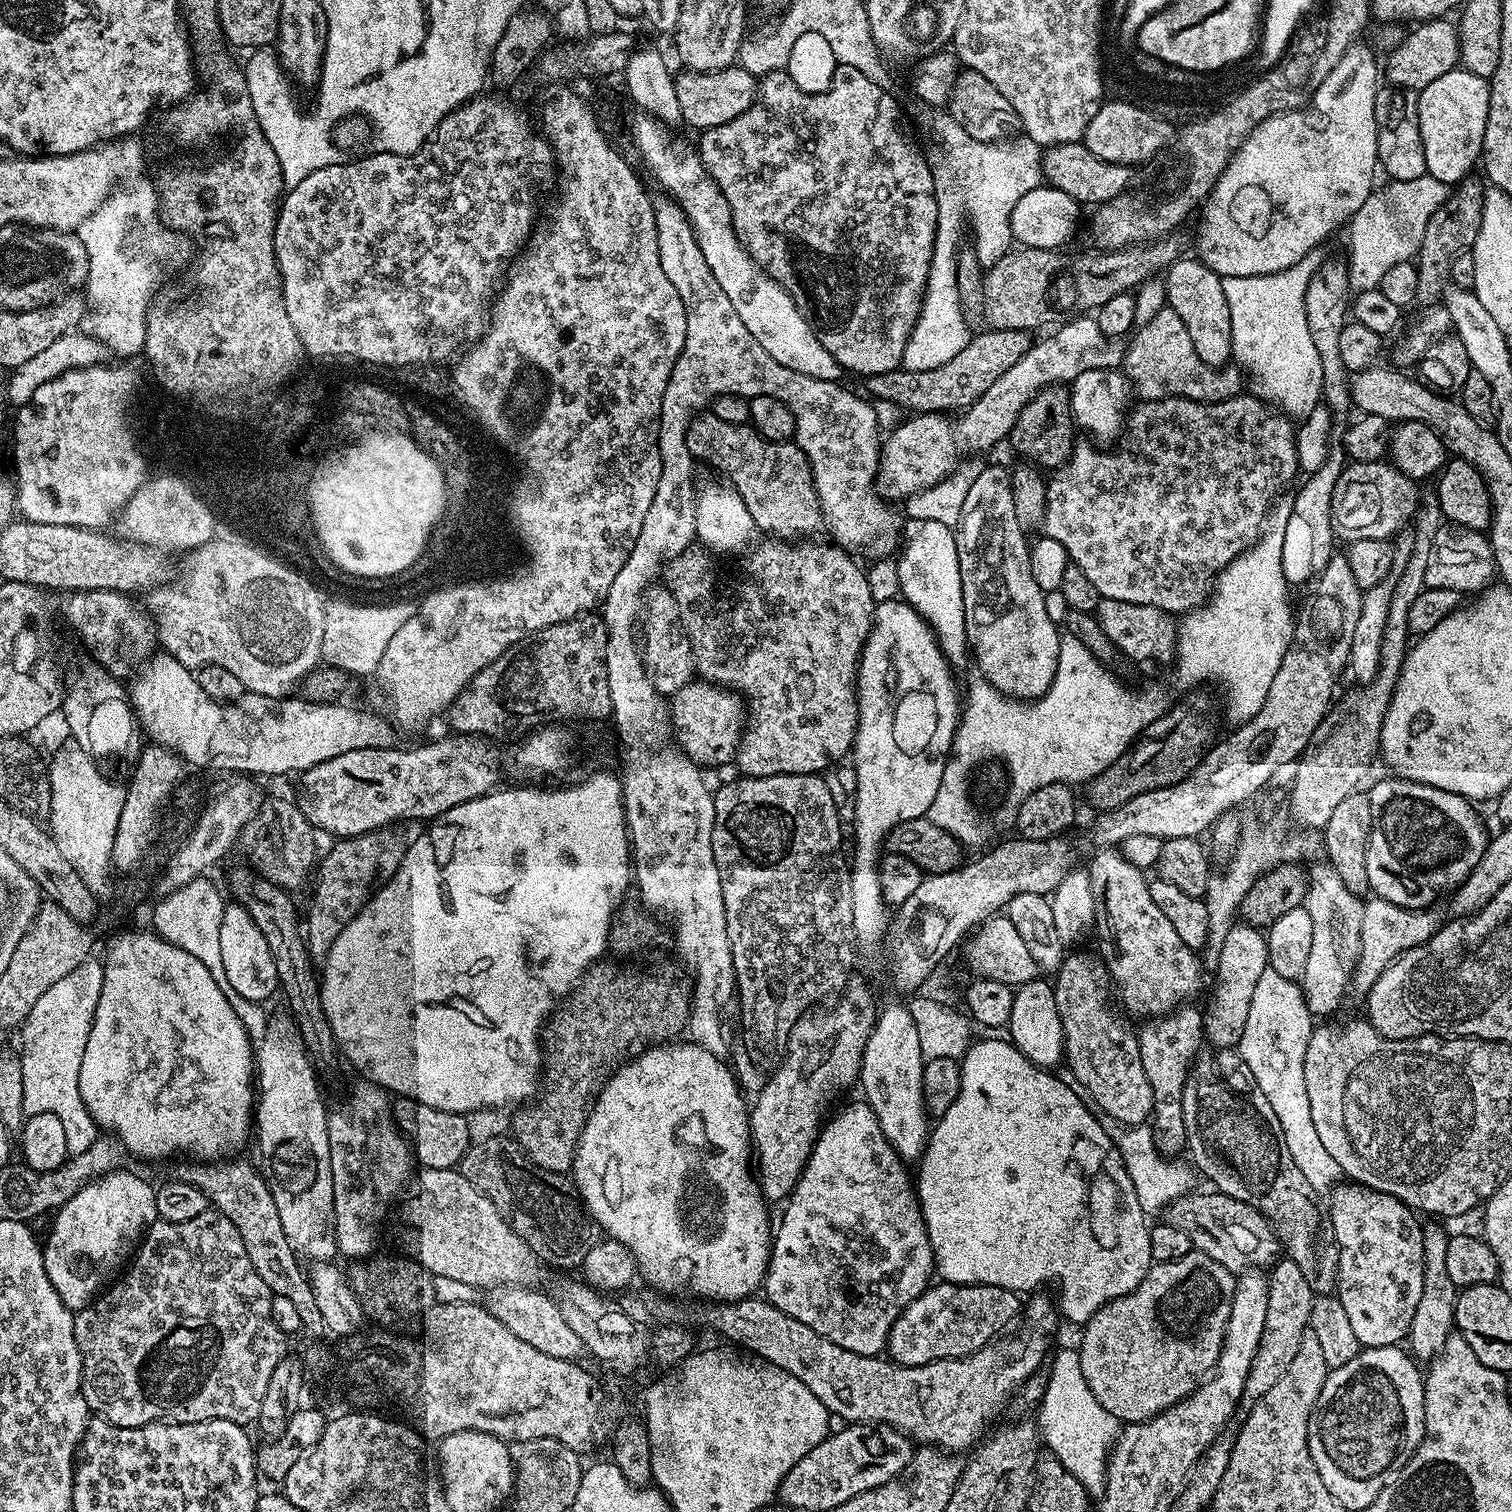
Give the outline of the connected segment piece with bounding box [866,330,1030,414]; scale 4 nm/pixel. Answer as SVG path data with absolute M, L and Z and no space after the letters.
M984 330L981 336L973 335L969 339L968 345L962 350L962 354L957 354L955 358L950 358L946 366L938 366L934 370L918 370L917 372L905 372L903 367L896 368L893 372L886 374L874 374L867 377L868 384L867 395L875 398L877 401L885 400L886 402L896 403L901 410L907 410L909 413L943 413L943 414L960 414L972 404L982 398L982 394L994 385L995 380L1003 374L1004 371L1010 370L1012 366L1024 354L1026 354L1030 345L1030 336L1027 332L1018 330Z

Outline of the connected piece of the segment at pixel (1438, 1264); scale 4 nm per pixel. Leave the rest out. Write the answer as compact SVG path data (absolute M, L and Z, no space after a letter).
M1425 1223L1423 1225L1424 1273L1422 1274L1422 1298L1418 1298L1418 1310L1414 1310L1412 1325L1406 1337L1406 1344L1411 1355L1420 1362L1430 1362L1436 1357L1442 1350L1442 1346L1446 1346L1446 1338L1453 1335L1456 1323L1458 1289L1446 1270L1446 1246L1448 1245L1449 1233L1444 1232L1443 1226L1440 1225L1443 1223L1432 1223L1436 1224Z

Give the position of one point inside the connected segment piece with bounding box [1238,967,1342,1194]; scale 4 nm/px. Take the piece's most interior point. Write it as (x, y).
(1273, 1044)

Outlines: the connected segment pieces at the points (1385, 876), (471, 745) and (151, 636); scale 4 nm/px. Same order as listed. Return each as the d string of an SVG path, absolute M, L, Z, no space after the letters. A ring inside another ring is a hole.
M1387 778L1380 780L1368 792L1372 811L1372 826L1368 829L1366 846L1366 878L1373 897L1394 902L1403 908L1427 908L1435 905L1443 892L1451 893L1471 874L1486 850L1490 832L1484 829L1480 816L1464 797L1419 784L1413 780Z
M460 734L452 739L456 740L436 740L433 744L422 745L421 748L363 748L338 754L338 758L330 758L299 777L300 813L321 833L329 832L332 838L345 838L387 829L395 825L395 820L431 822L446 814L446 810L462 806L462 802L487 796L499 785L496 784L500 780L499 754L487 748L484 745L487 743L480 738L469 738Z
M73 591L63 598L60 612L65 622L84 639L85 646L92 651L89 652L91 659L111 676L131 677L157 651L156 621L132 601L131 595L113 591Z

